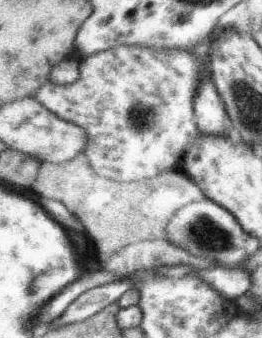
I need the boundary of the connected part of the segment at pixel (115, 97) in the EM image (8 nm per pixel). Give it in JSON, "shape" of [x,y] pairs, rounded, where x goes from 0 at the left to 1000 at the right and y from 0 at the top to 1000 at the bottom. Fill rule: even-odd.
{"shape":[[[821,92],[775,130],[702,148],[595,148],[469,130],[454,142],[355,160],[305,183],[309,228],[298,240],[279,249],[187,243],[156,254],[126,287],[233,349],[324,379],[347,408],[332,462],[385,521],[450,538],[538,538],[553,527],[584,527],[615,509],[683,497],[706,438],[721,432],[729,408],[760,396],[744,325],[752,272],[767,266],[767,243],[782,231],[809,231],[798,154],[828,98]]]}

